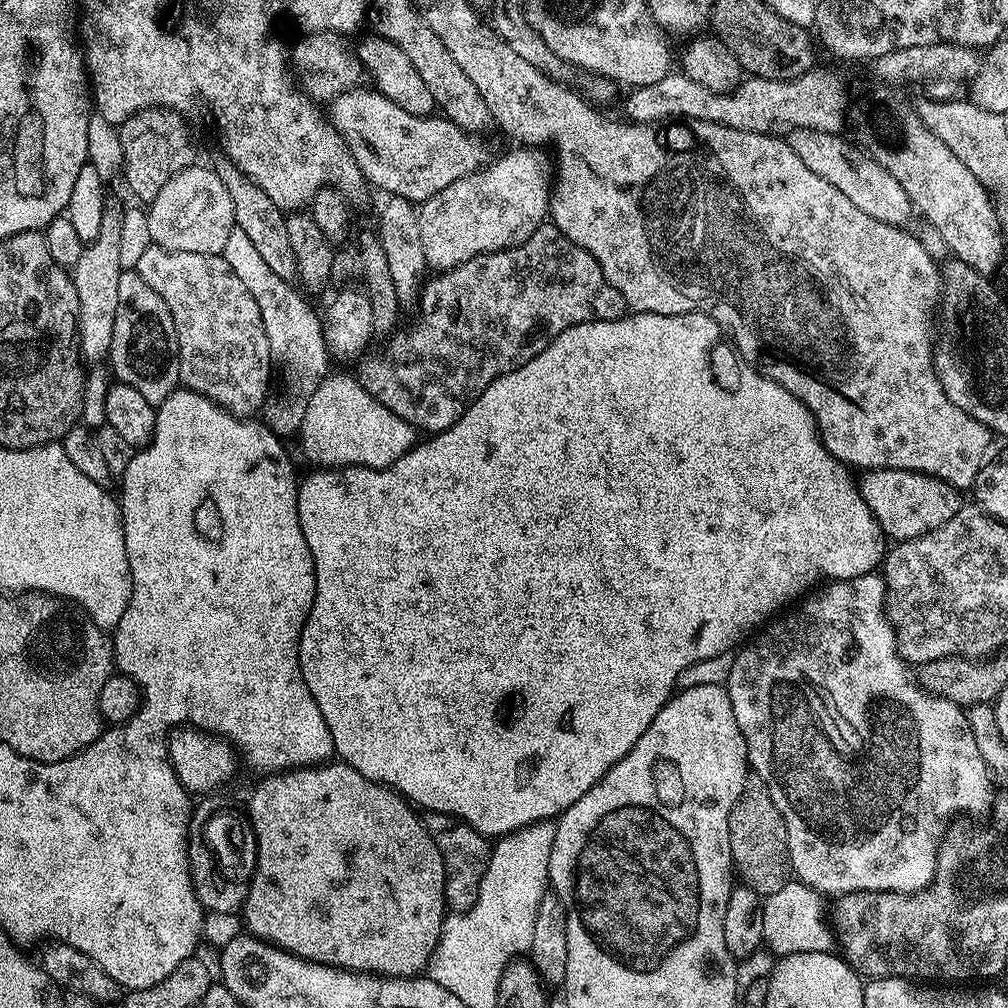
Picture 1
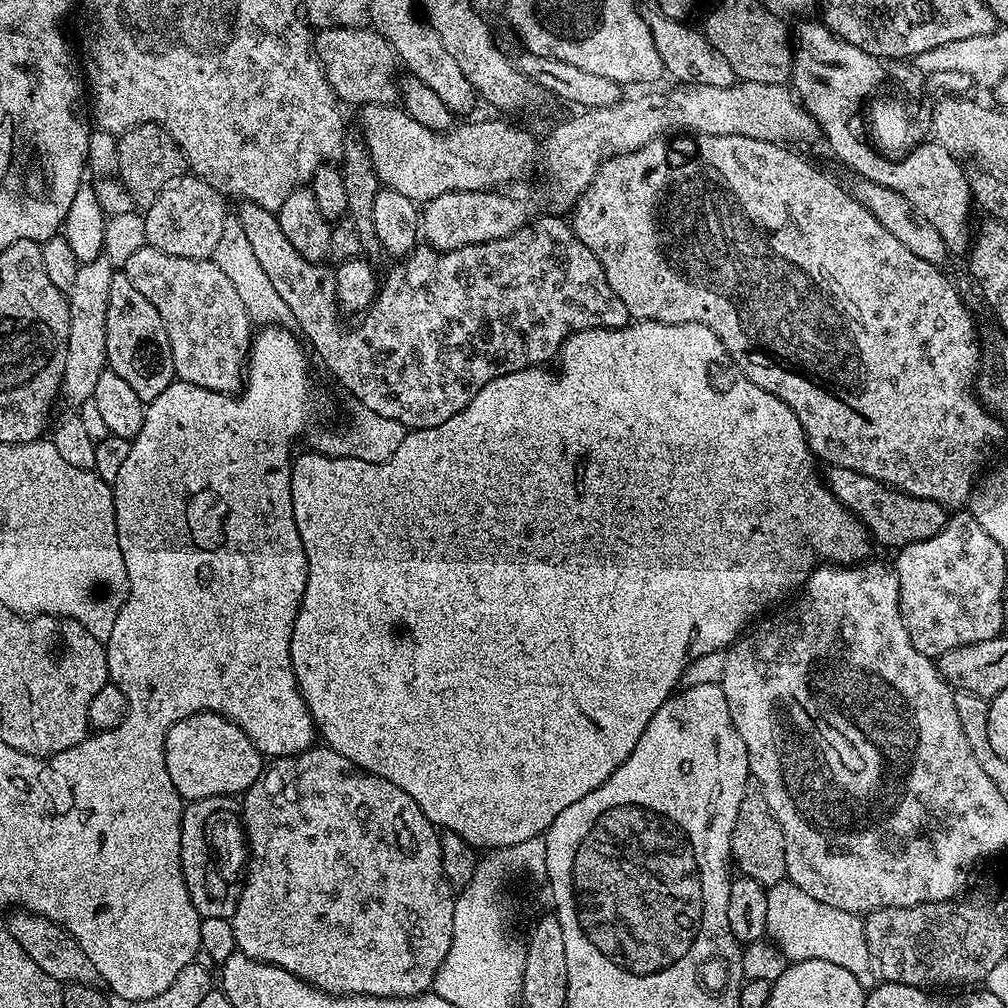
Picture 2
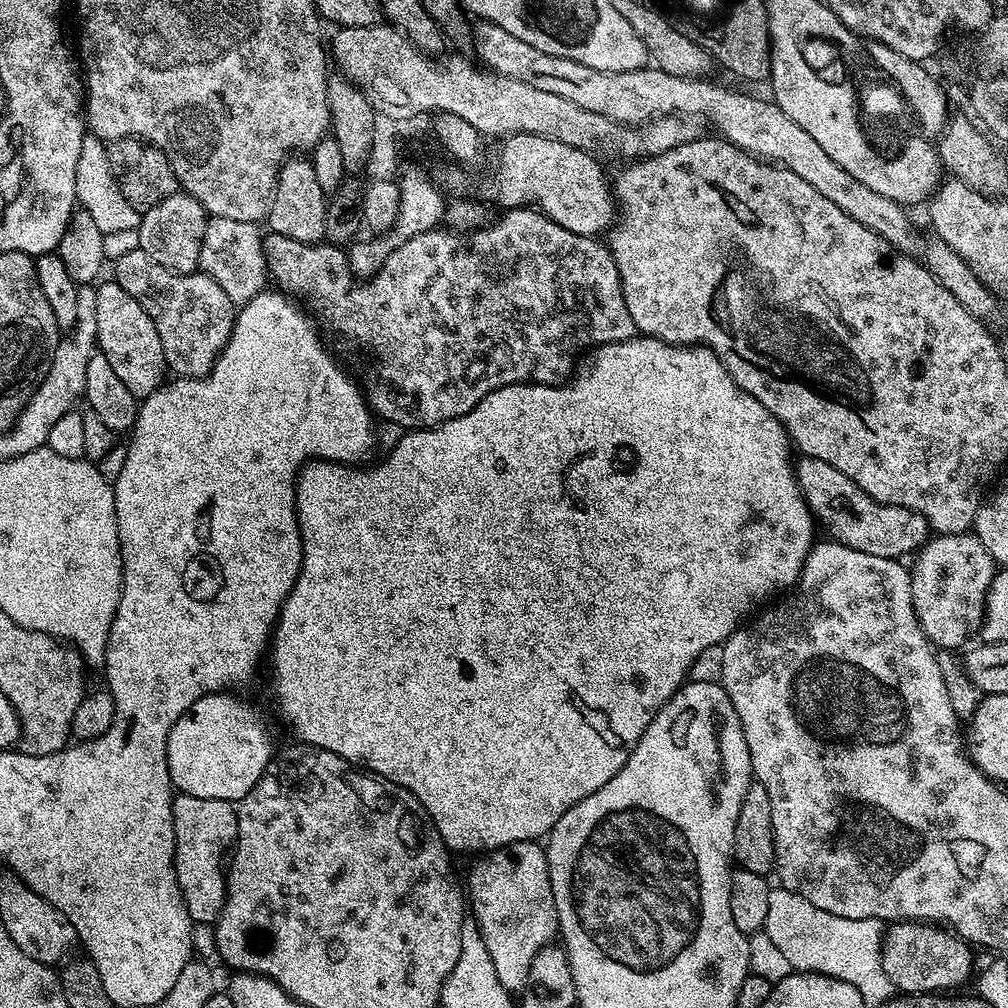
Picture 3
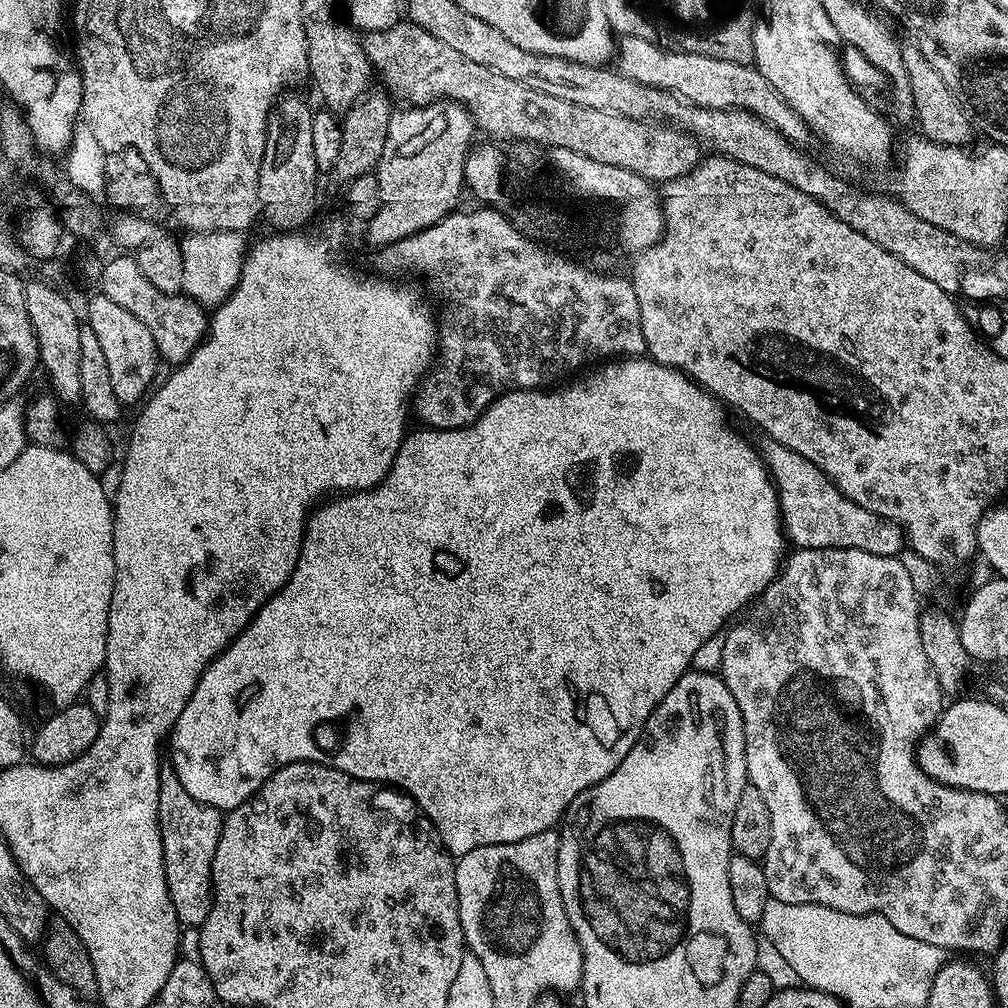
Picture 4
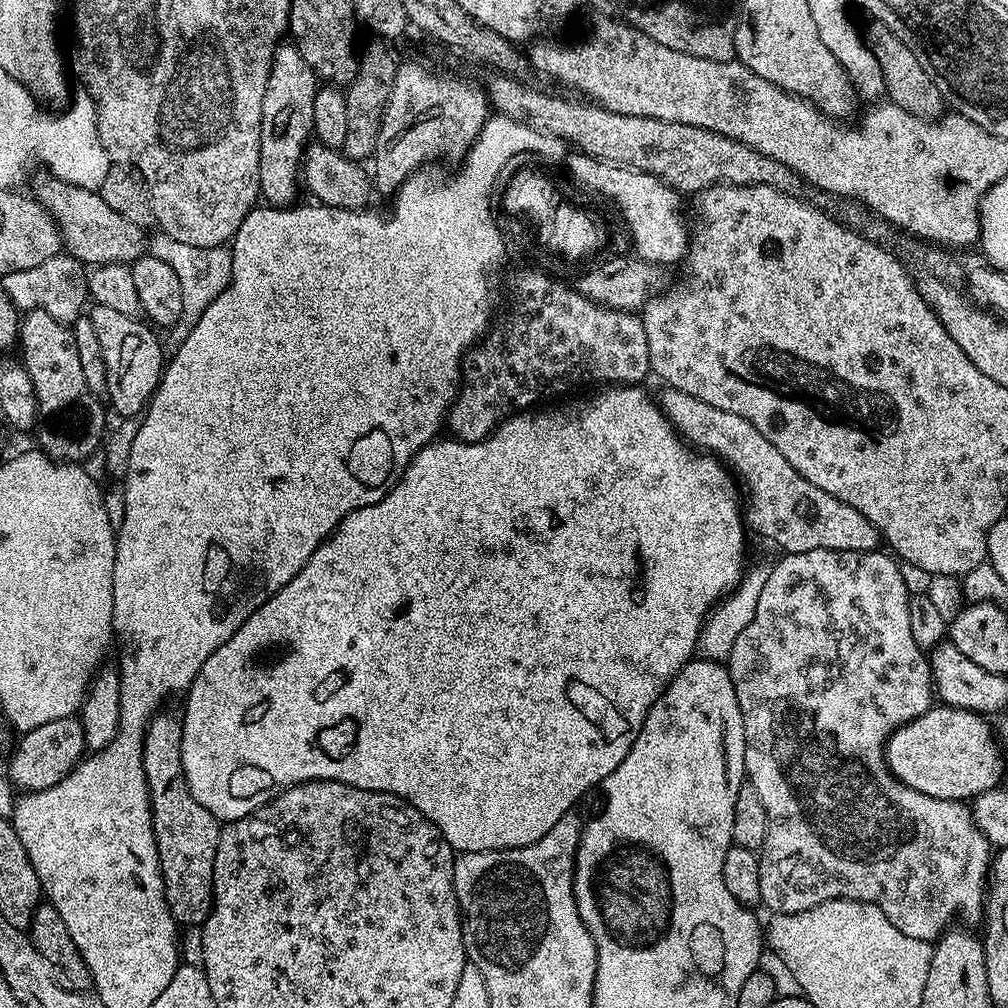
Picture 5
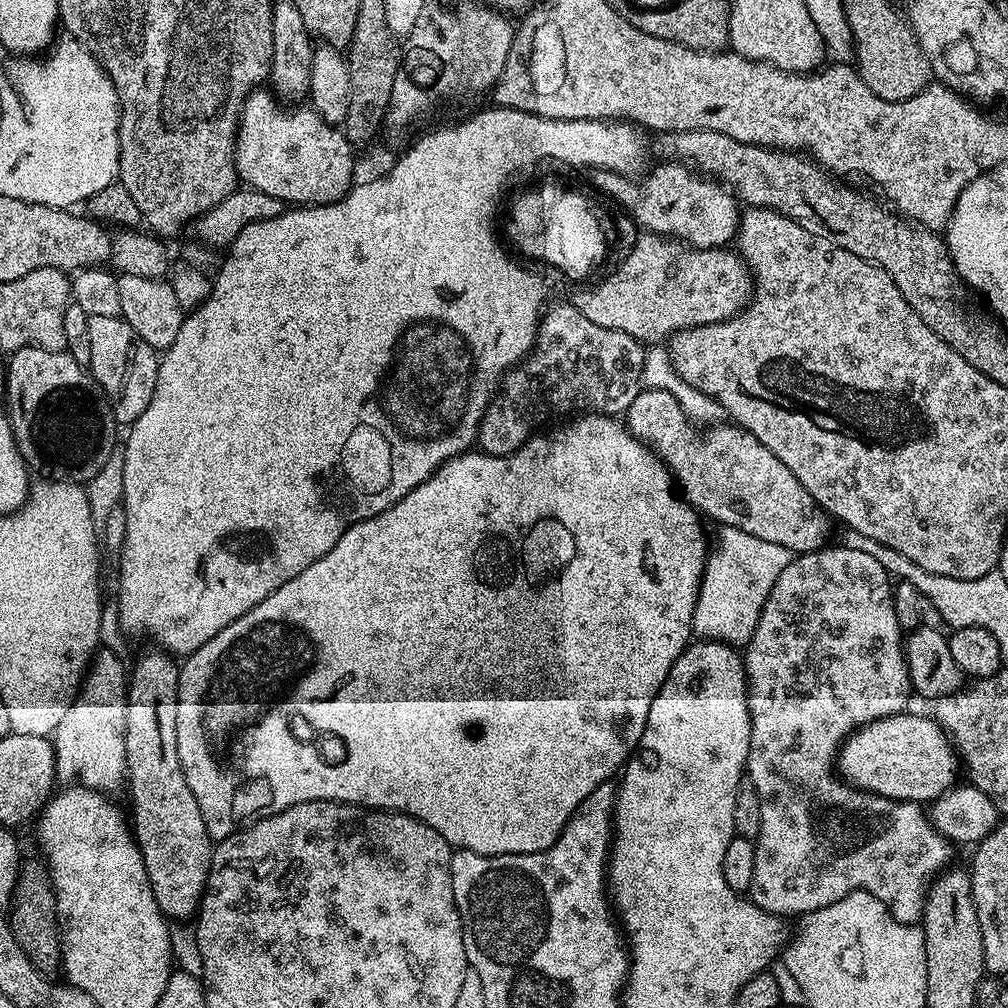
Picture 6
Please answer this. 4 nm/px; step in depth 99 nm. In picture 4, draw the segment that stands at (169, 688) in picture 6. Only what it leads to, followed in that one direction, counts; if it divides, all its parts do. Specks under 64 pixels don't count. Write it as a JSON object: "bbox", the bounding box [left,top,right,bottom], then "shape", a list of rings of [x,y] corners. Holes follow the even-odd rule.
{"bbox":[158,770,224,929],"shape":[[[171,770],[161,771],[158,786],[158,818],[164,847],[164,869],[168,879],[170,902],[181,925],[199,929],[212,909],[212,892],[184,892],[184,884],[200,884],[200,880],[184,880],[184,876],[212,876],[214,850],[222,834],[224,816],[221,809],[211,808],[186,794],[186,786],[178,782],[178,774]]]}

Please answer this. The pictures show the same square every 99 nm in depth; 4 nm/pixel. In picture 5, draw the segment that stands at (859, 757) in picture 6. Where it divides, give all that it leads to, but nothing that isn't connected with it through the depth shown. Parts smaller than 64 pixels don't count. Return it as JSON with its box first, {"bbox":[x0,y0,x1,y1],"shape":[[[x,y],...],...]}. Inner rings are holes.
{"bbox":[884,706,1004,801],"shape":[[[933,706],[926,714],[914,718],[908,724],[903,724],[888,740],[888,747],[884,749],[884,758],[888,761],[888,769],[906,786],[918,790],[922,794],[930,794],[930,798],[943,800],[971,801],[1001,782],[1000,775],[1004,772],[1004,760],[1000,757],[1002,751],[994,728],[987,724],[985,717],[979,712],[950,708],[947,706]]]}

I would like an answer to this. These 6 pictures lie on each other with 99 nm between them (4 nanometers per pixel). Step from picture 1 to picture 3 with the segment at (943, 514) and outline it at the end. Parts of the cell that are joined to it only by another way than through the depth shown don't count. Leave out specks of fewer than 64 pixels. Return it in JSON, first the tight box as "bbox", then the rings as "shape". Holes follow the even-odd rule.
{"bbox":[794,455,930,558],"shape":[[[801,455],[794,464],[796,481],[804,495],[804,501],[812,509],[813,517],[821,525],[828,527],[828,532],[837,544],[845,544],[848,548],[862,550],[862,554],[874,554],[878,558],[904,558],[904,555],[915,553],[924,547],[930,539],[928,520],[921,512],[910,510],[906,506],[894,506],[878,502],[870,494],[866,494],[842,470],[830,466],[830,462],[822,462],[813,456]]]}

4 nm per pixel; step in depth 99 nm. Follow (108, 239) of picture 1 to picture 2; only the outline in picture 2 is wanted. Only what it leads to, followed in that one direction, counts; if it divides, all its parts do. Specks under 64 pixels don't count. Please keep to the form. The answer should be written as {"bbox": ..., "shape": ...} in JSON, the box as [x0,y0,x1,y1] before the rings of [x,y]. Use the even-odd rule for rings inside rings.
{"bbox":[60,254,113,410],"shape":[[[104,254],[94,261],[81,263],[78,278],[74,278],[74,286],[66,294],[70,310],[70,338],[66,346],[66,366],[60,383],[60,396],[68,410],[79,410],[82,402],[92,398],[98,374],[106,370],[106,310],[110,302],[113,271],[111,261]]]}

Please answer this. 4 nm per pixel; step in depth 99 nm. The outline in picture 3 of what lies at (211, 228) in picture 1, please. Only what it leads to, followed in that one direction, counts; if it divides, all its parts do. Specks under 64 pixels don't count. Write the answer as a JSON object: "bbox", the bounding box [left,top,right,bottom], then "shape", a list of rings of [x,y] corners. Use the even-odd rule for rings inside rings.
{"bbox":[138,190,209,272],"shape":[[[183,190],[173,191],[162,202],[158,202],[153,208],[147,209],[141,215],[138,231],[140,234],[140,249],[154,262],[158,262],[163,268],[169,268],[171,272],[195,272],[200,261],[200,247],[204,241],[204,228],[208,224],[209,217],[193,196],[189,196]]]}

